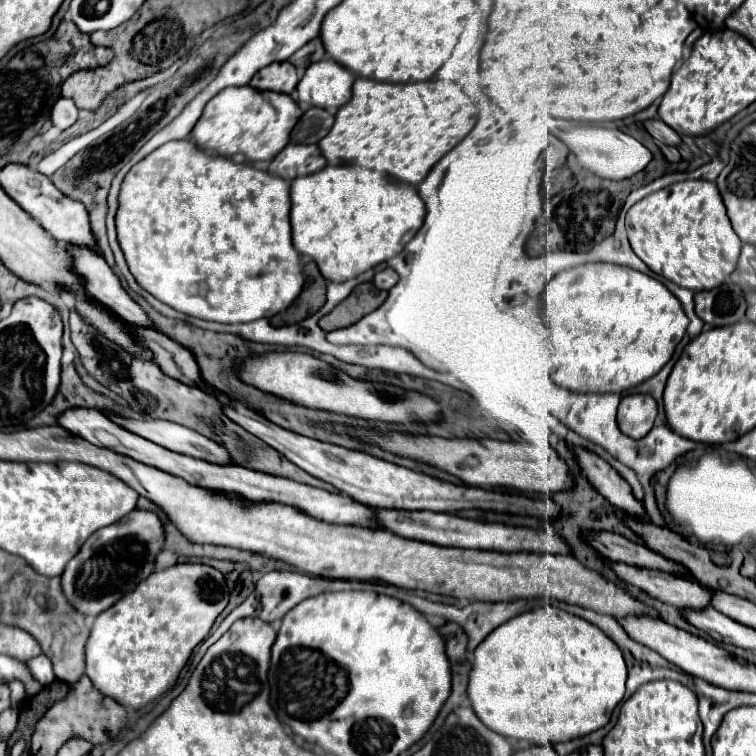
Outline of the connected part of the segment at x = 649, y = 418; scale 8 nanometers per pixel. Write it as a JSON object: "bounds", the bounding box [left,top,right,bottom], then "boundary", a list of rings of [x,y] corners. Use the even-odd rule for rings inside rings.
{"bounds":[617,393,657,439],"boundary":[[[633,393],[625,395],[619,403],[617,425],[619,429],[633,439],[641,439],[651,431],[657,417],[657,401],[651,395]]]}

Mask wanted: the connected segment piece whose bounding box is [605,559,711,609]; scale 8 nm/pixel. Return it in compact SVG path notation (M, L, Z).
M605 559L609 569L625 583L639 587L647 595L673 605L677 609L703 609L709 607L709 591L703 589L697 583L691 583L683 577L657 571L657 569L645 569L645 567L631 567L627 563L615 563Z

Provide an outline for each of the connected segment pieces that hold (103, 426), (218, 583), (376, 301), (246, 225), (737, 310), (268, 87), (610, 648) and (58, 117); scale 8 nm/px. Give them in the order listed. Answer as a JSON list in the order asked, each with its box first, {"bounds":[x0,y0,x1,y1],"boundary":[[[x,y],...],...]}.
[{"bounds":[59,409,377,529],"boundary":[[[69,409],[65,411],[65,415],[59,417],[59,425],[67,427],[67,431],[71,431],[73,435],[79,435],[83,439],[87,439],[93,445],[111,449],[115,453],[133,457],[141,463],[147,463],[151,467],[157,467],[161,471],[167,471],[171,475],[179,475],[183,479],[187,479],[189,483],[207,487],[207,489],[221,489],[227,493],[239,493],[251,501],[279,501],[279,503],[287,503],[293,507],[301,507],[301,511],[307,511],[309,515],[329,521],[329,523],[351,523],[351,525],[361,525],[361,527],[371,527],[377,529],[375,521],[373,521],[373,513],[369,507],[353,501],[351,497],[339,493],[333,495],[329,491],[311,487],[311,485],[301,485],[295,483],[291,479],[285,477],[275,477],[275,475],[267,475],[267,473],[259,473],[253,469],[245,469],[241,465],[213,465],[213,463],[205,463],[175,451],[169,451],[165,447],[159,447],[157,443],[151,443],[149,439],[143,439],[139,435],[131,435],[131,431],[123,429],[121,425],[115,425],[105,413],[97,411],[97,409]]]},{"bounds":[85,563,229,709],"boundary":[[[177,563],[163,571],[153,571],[149,579],[139,583],[135,591],[123,595],[119,603],[99,613],[87,645],[85,645],[85,673],[93,681],[93,687],[107,697],[135,709],[145,707],[163,695],[177,681],[179,671],[187,663],[191,651],[205,639],[217,615],[227,607],[229,589],[225,577],[215,567],[203,563]]]},{"bounds":[319,283,387,333],"boundary":[[[363,283],[361,287],[355,287],[355,291],[345,301],[341,301],[329,315],[321,317],[319,327],[327,333],[353,325],[359,319],[363,319],[367,313],[375,311],[385,299],[387,291],[373,287],[373,283]]]},{"bounds":[115,141,303,323],"boundary":[[[169,141],[161,147],[157,147],[153,153],[149,153],[145,159],[135,163],[129,173],[125,175],[121,183],[119,193],[119,209],[115,215],[117,225],[117,241],[125,255],[125,261],[129,265],[129,271],[137,279],[137,283],[149,291],[155,299],[163,301],[165,305],[173,307],[179,313],[205,319],[205,321],[217,321],[217,323],[249,323],[261,317],[273,317],[279,311],[285,311],[301,293],[303,289],[303,271],[299,267],[299,253],[295,251],[291,243],[291,225],[289,225],[289,181],[283,181],[267,171],[253,169],[243,163],[233,163],[225,157],[211,157],[203,153],[193,141]]]},{"bounds":[695,281,745,327],"boundary":[[[731,281],[711,291],[695,293],[695,313],[711,327],[731,325],[745,317],[745,299],[739,287]]]},{"bounds":[251,61,299,93],"boundary":[[[283,61],[283,63],[271,63],[267,67],[263,67],[253,79],[251,79],[251,87],[259,89],[259,91],[277,91],[277,93],[291,93],[299,83],[299,75],[297,69]]]},{"bounds":[467,605,627,745],"boundary":[[[551,605],[525,611],[499,625],[473,655],[467,695],[475,715],[491,731],[531,745],[555,745],[601,729],[625,695],[627,667],[619,647],[599,627]]]},{"bounds":[51,97,79,129],"boundary":[[[61,97],[61,99],[53,105],[51,121],[53,121],[53,125],[59,127],[59,129],[67,129],[67,127],[71,127],[71,125],[77,121],[77,113],[79,113],[79,109],[75,107],[75,103],[73,103],[71,99]]]}]

